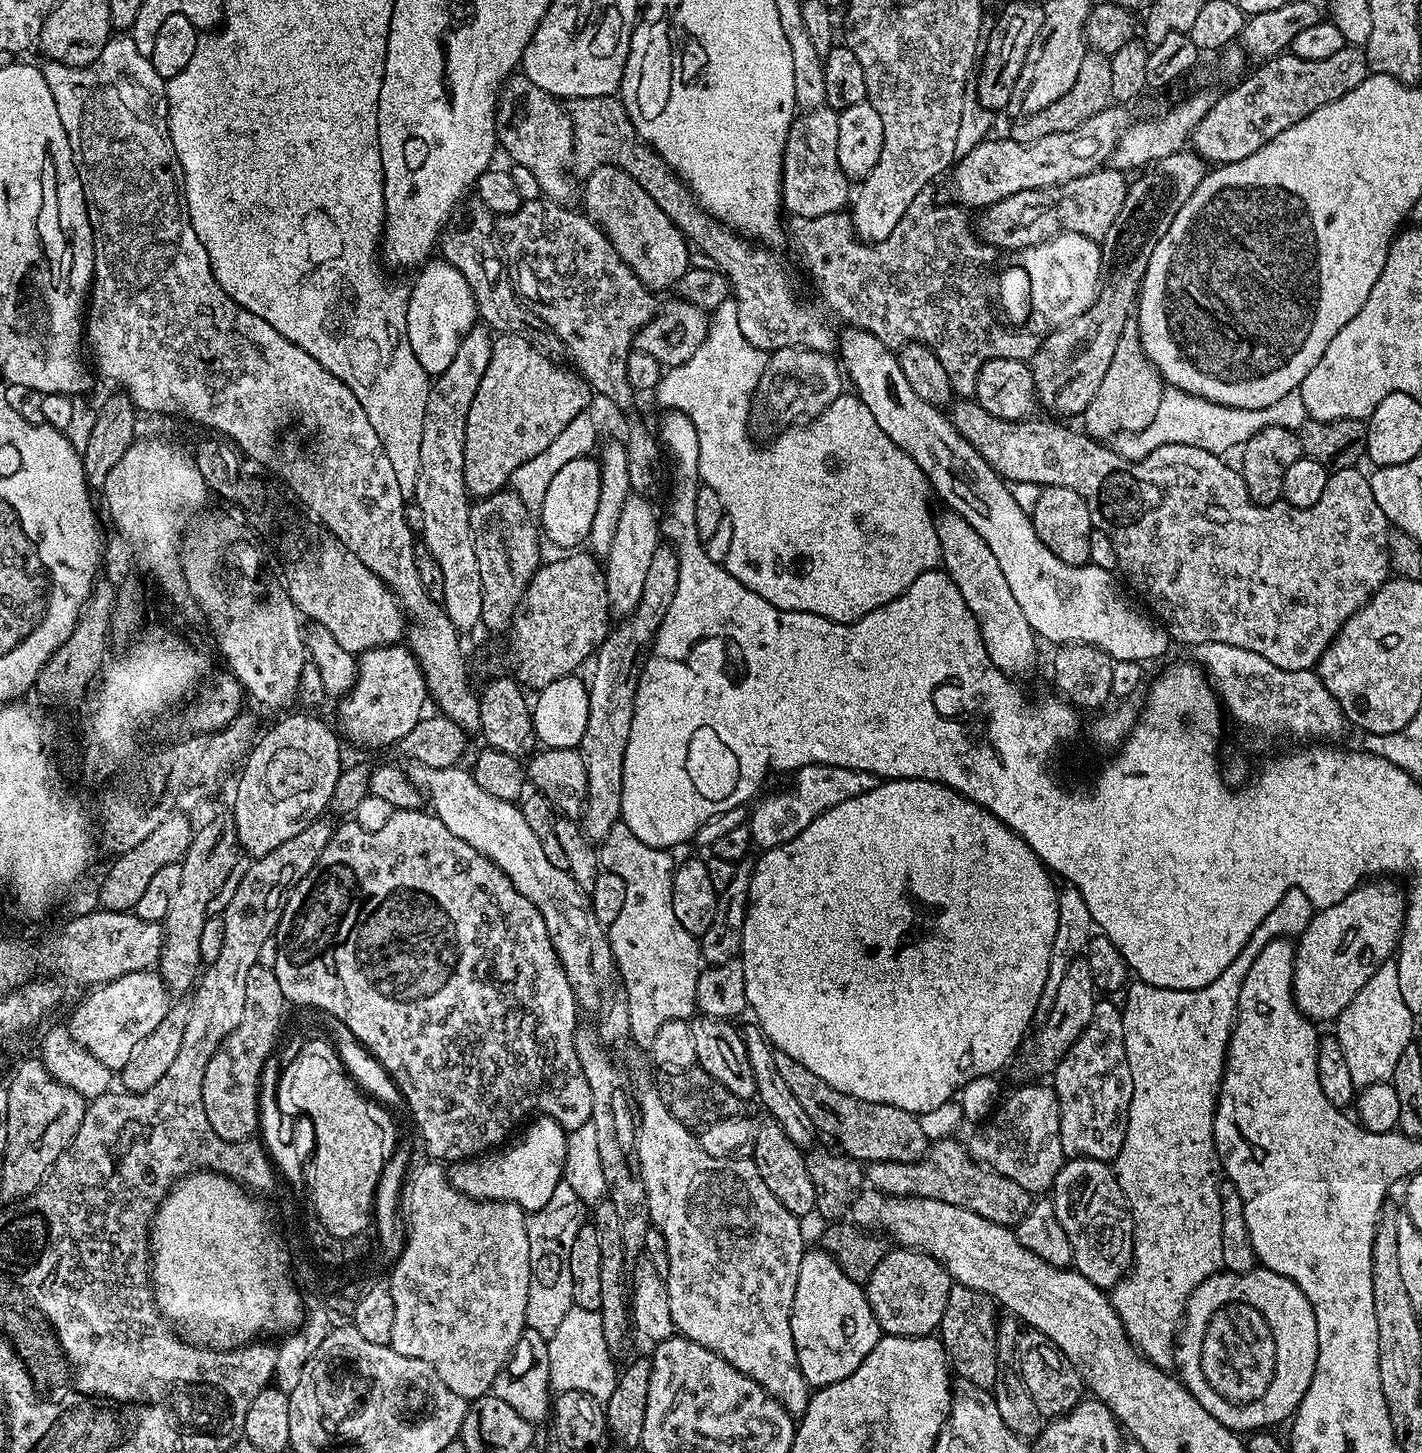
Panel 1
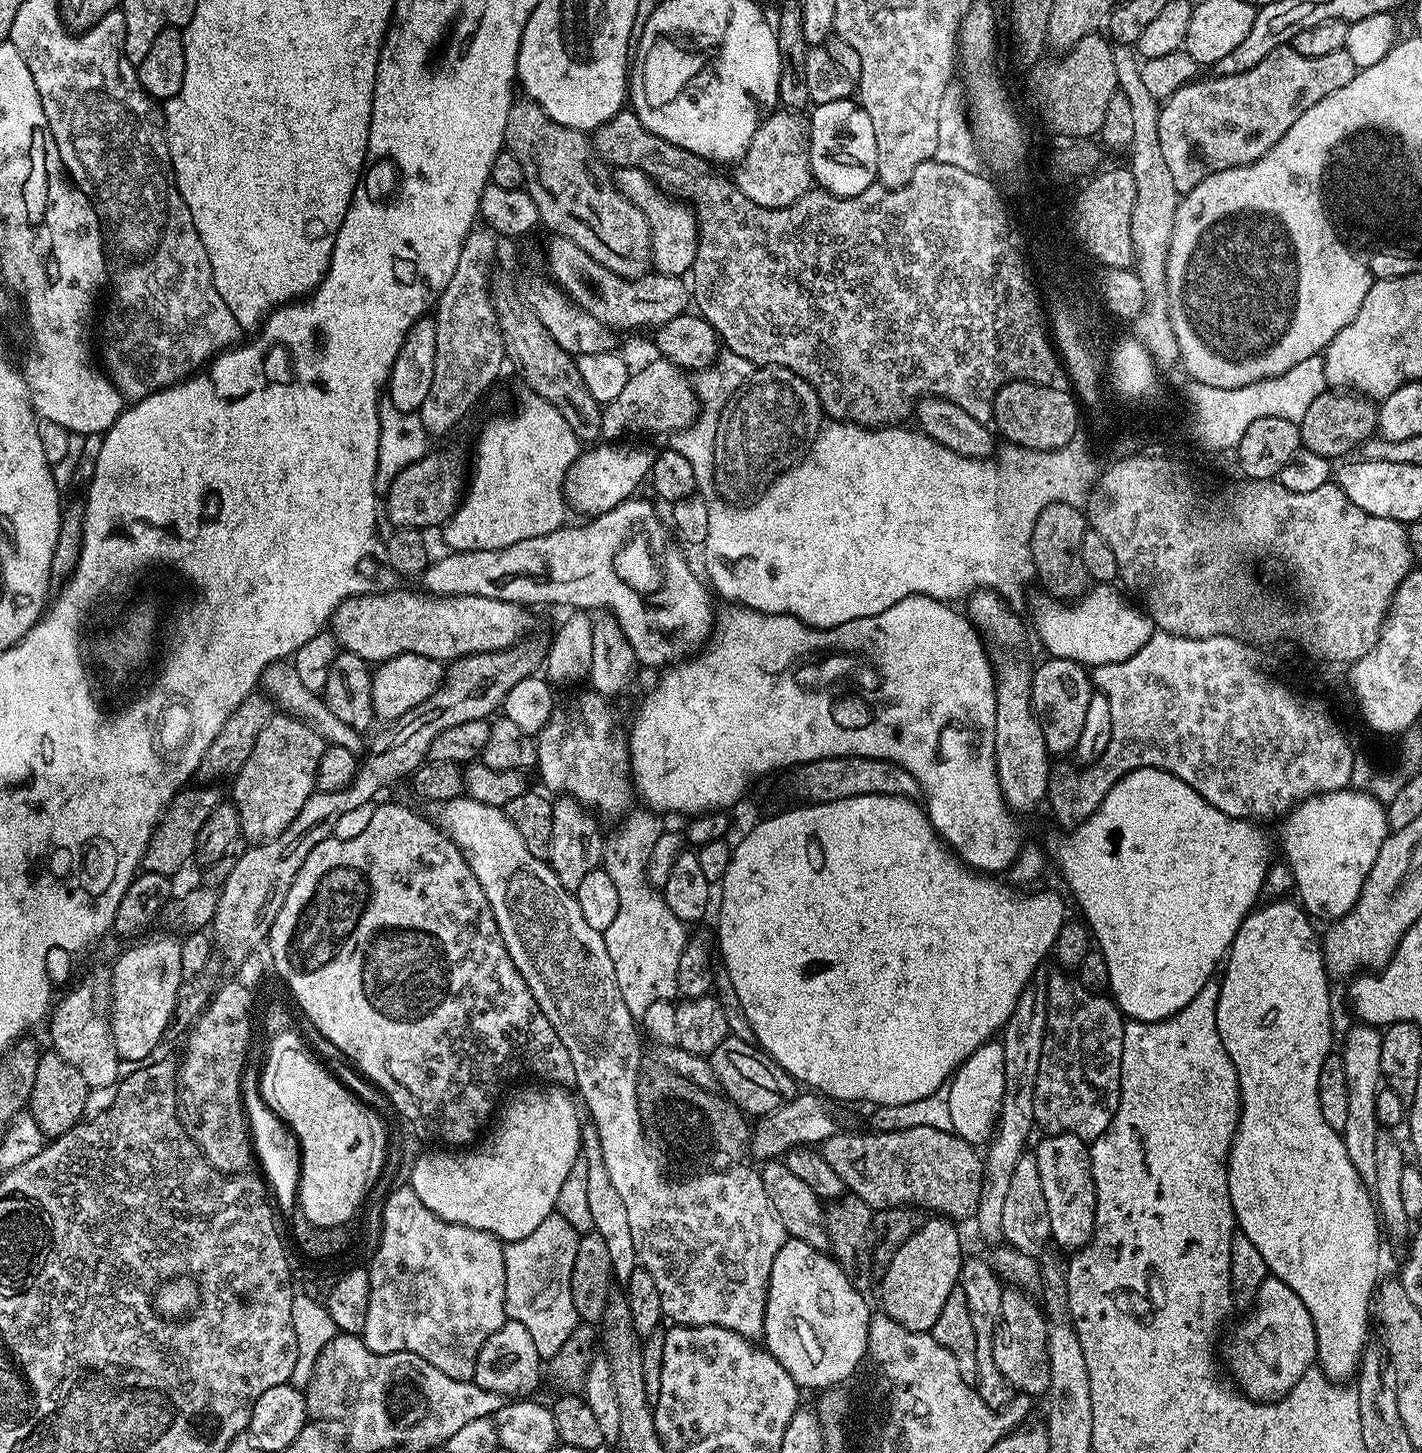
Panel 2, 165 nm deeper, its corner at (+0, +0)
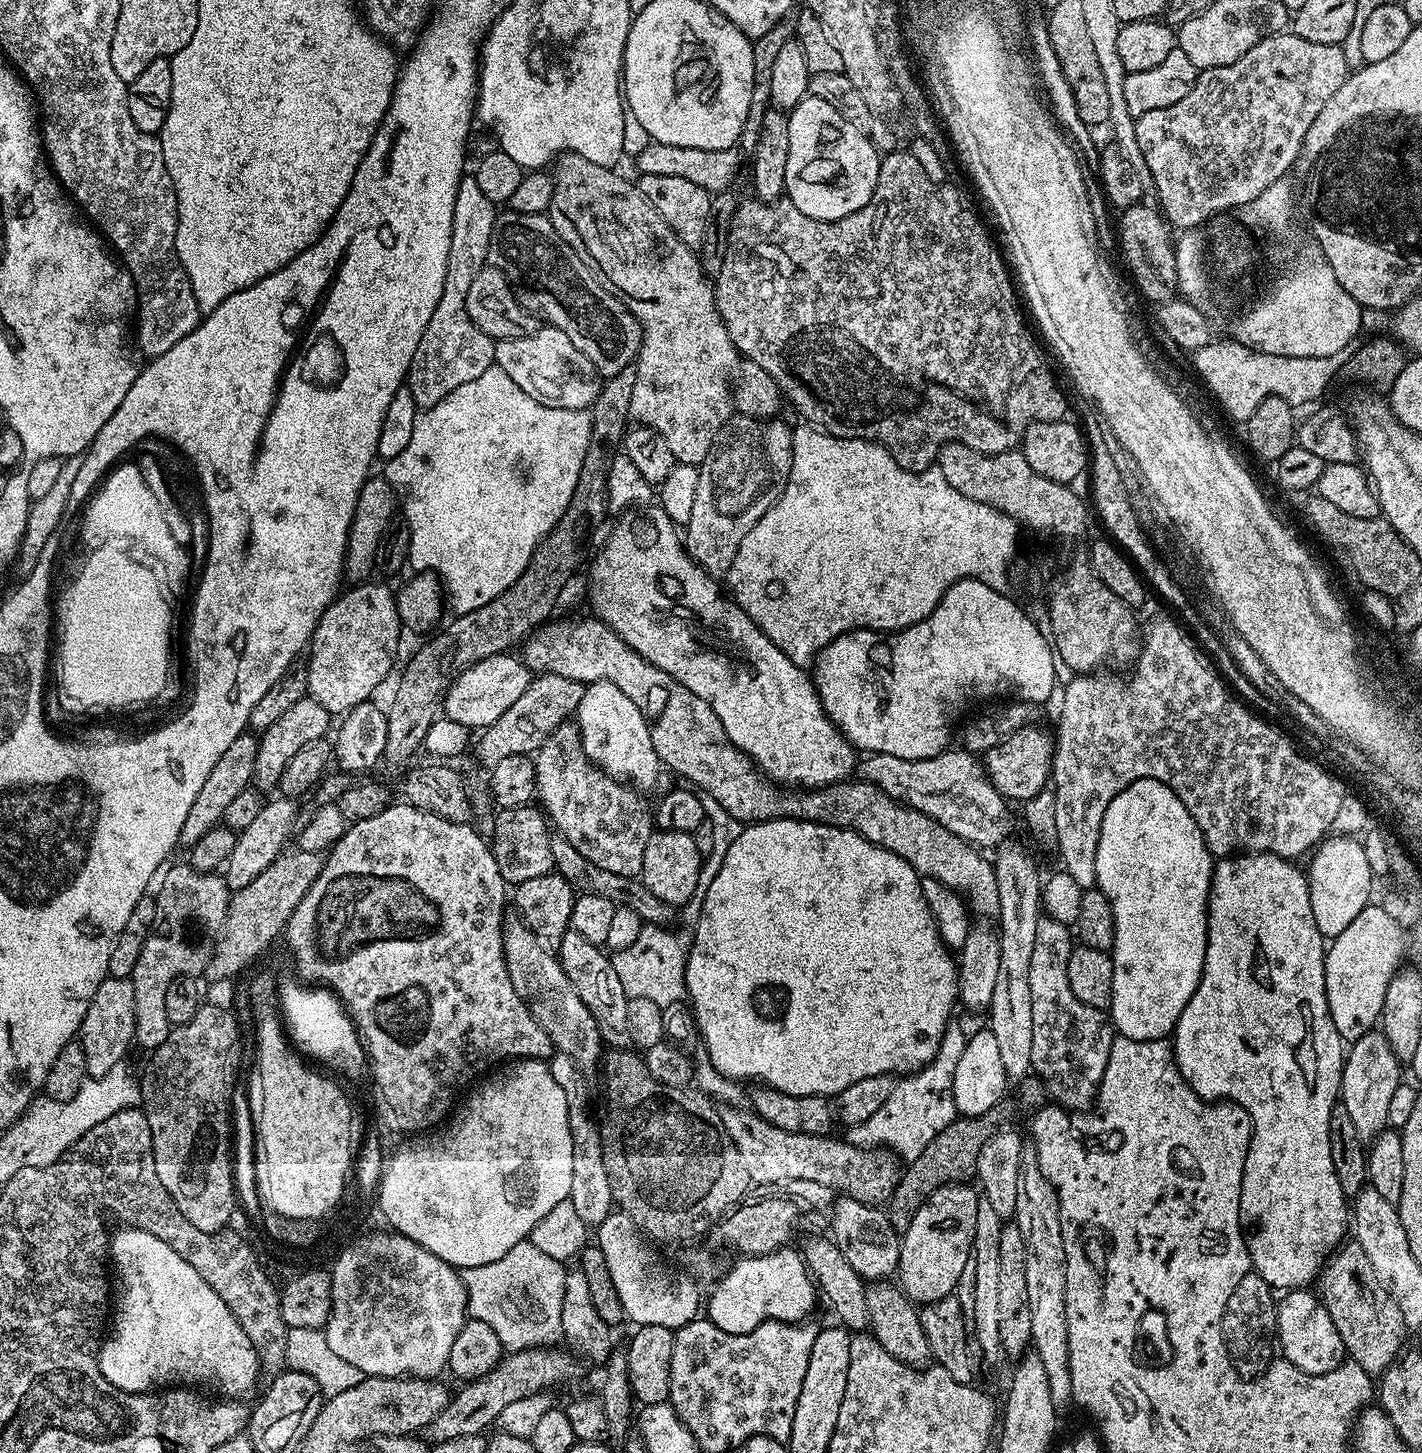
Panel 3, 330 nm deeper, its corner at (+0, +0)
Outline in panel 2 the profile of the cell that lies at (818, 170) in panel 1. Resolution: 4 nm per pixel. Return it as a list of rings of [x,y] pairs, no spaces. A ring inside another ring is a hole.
[[[773,111],[772,117],[761,119],[754,138],[744,148],[736,168],[734,182],[746,198],[758,202],[758,206],[781,208],[792,204],[799,196],[805,195],[810,188],[810,173],[806,157],[806,132],[796,125],[792,116]]]

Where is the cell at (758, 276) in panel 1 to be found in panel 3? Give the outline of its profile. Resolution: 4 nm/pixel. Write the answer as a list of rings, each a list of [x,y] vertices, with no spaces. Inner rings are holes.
[[[897,150],[887,153],[881,159],[878,182],[874,186],[870,202],[866,202],[862,210],[846,214],[846,218],[841,220],[810,218],[786,198],[744,200],[737,206],[736,213],[728,224],[728,237],[724,240],[724,261],[720,264],[720,273],[714,279],[716,309],[730,334],[732,345],[773,379],[779,391],[784,396],[788,395],[789,402],[805,416],[803,419],[809,425],[823,429],[830,436],[881,444],[909,472],[923,473],[939,457],[941,446],[947,442],[966,444],[979,452],[1006,452],[1015,449],[1021,443],[1029,423],[1037,420],[1063,420],[1067,413],[1064,411],[1068,408],[1051,370],[1044,365],[1044,360],[1028,333],[1029,321],[1022,311],[1022,300],[1018,295],[1013,273],[1002,259],[1001,249],[998,244],[996,249],[979,214],[968,208],[967,198],[948,183],[932,181],[911,151]]]

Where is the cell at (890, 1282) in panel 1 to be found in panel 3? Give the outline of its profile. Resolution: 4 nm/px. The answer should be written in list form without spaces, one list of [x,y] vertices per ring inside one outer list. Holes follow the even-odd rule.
[[[949,1184],[939,1188],[927,1202],[914,1214],[910,1226],[902,1233],[900,1245],[900,1261],[898,1283],[903,1294],[916,1306],[933,1304],[942,1298],[953,1295],[960,1288],[962,1269],[966,1267],[966,1258],[973,1256],[972,1243],[975,1240],[975,1223],[977,1221],[978,1204],[981,1197],[976,1195],[968,1184]]]

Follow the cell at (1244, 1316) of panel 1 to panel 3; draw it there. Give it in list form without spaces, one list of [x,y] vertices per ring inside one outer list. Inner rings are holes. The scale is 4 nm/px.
[[[1288,1290],[1279,1297],[1276,1305],[1276,1331],[1274,1336],[1278,1341],[1278,1348],[1280,1344],[1285,1358],[1289,1360],[1287,1363],[1293,1368],[1300,1368],[1303,1372],[1310,1374],[1320,1374],[1339,1367],[1340,1358],[1338,1356],[1342,1354],[1340,1335],[1326,1310],[1323,1299],[1317,1293],[1315,1296],[1312,1290]]]

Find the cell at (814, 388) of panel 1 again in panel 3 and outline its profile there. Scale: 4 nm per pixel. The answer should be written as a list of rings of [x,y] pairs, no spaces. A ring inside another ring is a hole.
[[[750,417],[737,420],[730,418],[729,428],[717,436],[714,447],[706,454],[704,463],[699,465],[698,494],[694,494],[694,511],[686,526],[686,550],[697,564],[711,577],[723,577],[738,554],[742,538],[760,521],[760,512],[767,508],[769,500],[780,490],[787,476],[788,432],[783,424],[754,424]]]

